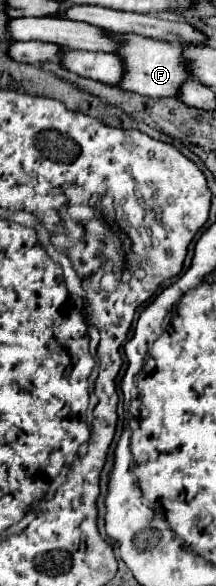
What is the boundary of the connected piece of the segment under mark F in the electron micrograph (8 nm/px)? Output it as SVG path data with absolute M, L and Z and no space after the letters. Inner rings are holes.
M113 33L113 37L123 41L119 55L123 57L123 61L127 65L127 75L119 85L121 89L135 91L135 93L141 93L147 97L179 99L179 87L183 81L189 79L189 69L185 69L185 65L181 65L181 45L147 39L147 37L135 35L135 33L127 33L127 35Z

